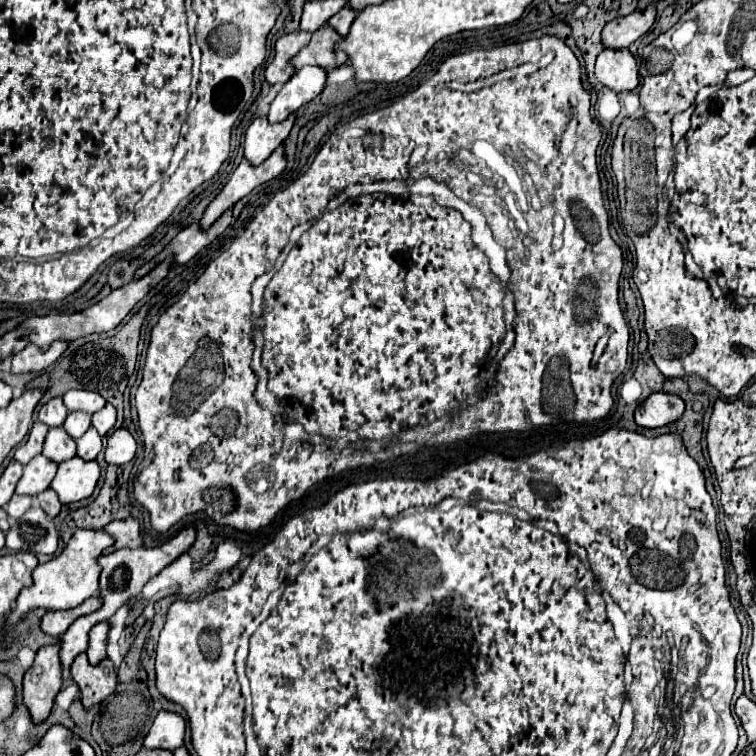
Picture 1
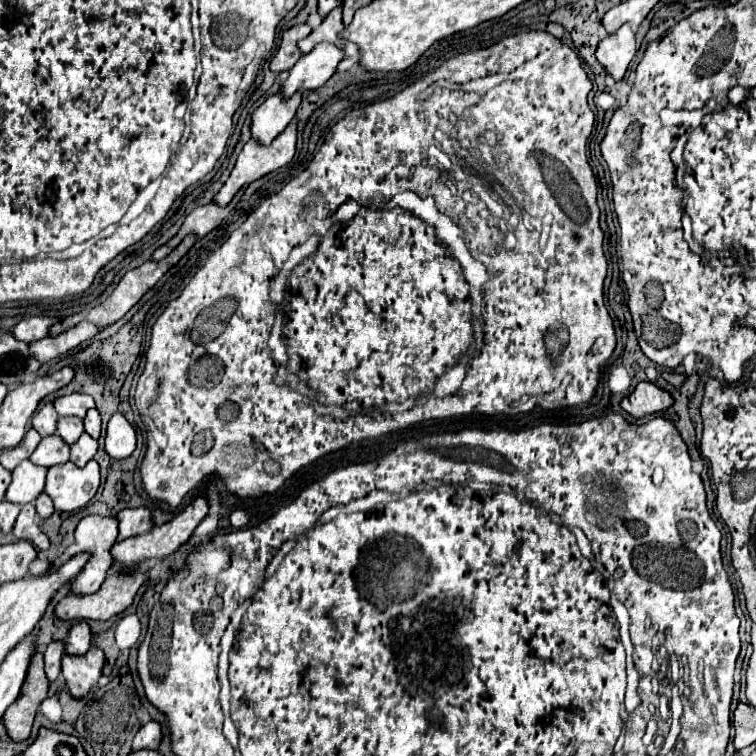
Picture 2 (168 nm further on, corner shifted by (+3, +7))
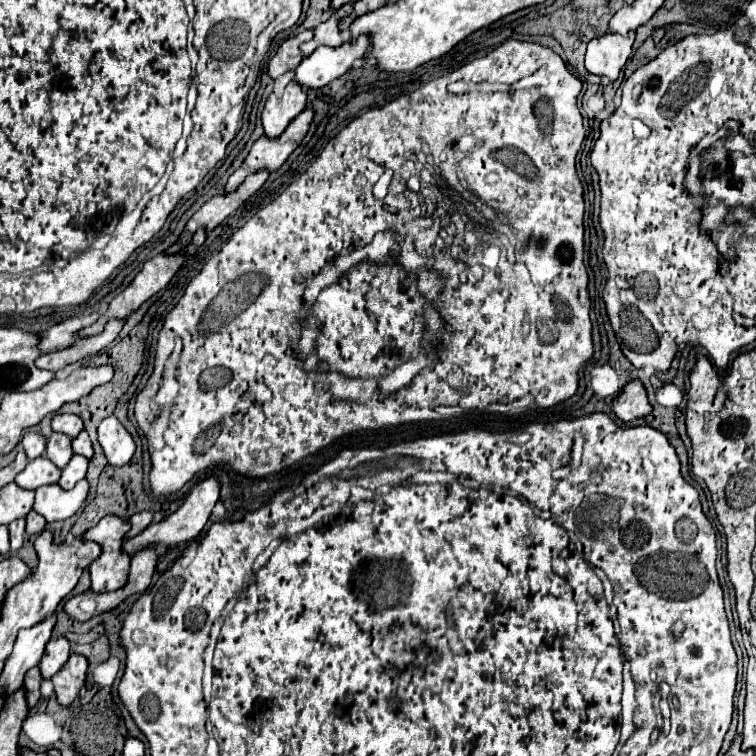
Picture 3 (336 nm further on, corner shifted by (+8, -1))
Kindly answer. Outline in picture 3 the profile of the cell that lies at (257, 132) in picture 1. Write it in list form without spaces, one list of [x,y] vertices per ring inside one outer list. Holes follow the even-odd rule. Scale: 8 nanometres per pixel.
[[[289,82],[283,98],[277,98],[275,94],[271,94],[265,102],[263,114],[261,114],[261,122],[263,122],[263,130],[267,138],[277,138],[283,134],[283,130],[287,128],[287,124],[305,110],[305,102],[307,102],[307,92],[303,90],[303,86]]]

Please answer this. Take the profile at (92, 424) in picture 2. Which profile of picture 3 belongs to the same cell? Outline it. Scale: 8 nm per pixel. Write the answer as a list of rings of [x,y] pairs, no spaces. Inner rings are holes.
[[[87,430],[79,432],[79,436],[73,440],[73,452],[75,452],[75,454],[83,454],[83,456],[87,456],[87,458],[93,456],[93,444],[91,444],[91,440],[89,440],[89,436],[87,436]]]

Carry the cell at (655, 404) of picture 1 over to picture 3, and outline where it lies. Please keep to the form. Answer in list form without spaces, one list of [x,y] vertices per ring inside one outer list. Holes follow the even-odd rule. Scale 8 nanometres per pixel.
[[[631,380],[613,400],[613,412],[623,422],[631,422],[653,412],[653,406],[647,400],[647,390],[639,380]]]

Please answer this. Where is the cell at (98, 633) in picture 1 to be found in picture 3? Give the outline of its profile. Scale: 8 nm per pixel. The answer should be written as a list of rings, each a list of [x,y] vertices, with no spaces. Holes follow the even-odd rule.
[[[65,636],[51,638],[47,642],[45,654],[43,654],[41,662],[39,662],[43,678],[49,680],[51,676],[55,676],[63,668],[63,664],[69,660],[69,656],[71,656],[71,642]]]

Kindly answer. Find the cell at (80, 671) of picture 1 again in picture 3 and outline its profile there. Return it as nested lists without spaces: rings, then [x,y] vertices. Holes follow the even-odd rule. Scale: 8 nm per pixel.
[[[71,654],[67,664],[51,678],[57,694],[57,702],[61,706],[71,706],[73,700],[79,696],[79,690],[85,686],[89,662],[81,654]]]

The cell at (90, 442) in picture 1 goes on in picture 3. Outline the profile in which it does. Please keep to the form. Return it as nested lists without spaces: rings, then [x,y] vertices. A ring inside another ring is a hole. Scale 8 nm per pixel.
[[[73,456],[73,458],[69,460],[69,464],[63,468],[59,484],[61,484],[65,490],[71,490],[81,478],[85,478],[85,474],[87,474],[87,464],[89,464],[89,460],[87,460],[85,456]]]

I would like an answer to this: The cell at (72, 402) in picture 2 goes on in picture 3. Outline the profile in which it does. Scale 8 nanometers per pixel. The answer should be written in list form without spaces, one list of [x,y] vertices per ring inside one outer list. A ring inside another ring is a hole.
[[[53,414],[53,422],[51,422],[51,428],[55,432],[63,432],[71,438],[75,438],[81,430],[83,430],[83,420],[75,414]]]

